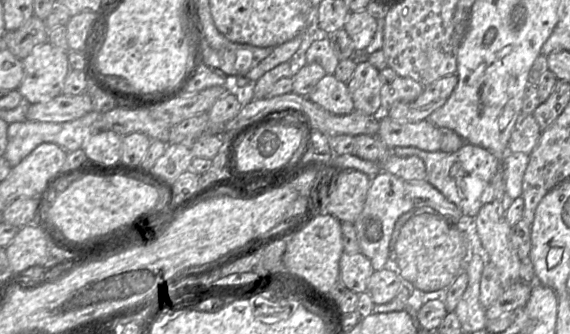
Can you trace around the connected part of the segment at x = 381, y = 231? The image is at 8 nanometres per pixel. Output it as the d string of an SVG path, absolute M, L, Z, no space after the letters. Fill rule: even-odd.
M381 171L371 178L364 208L354 226L360 251L370 260L374 271L390 265L390 241L398 218L412 209L427 206L456 225L460 231L466 231L467 219L463 212L427 180L406 181L386 171Z

